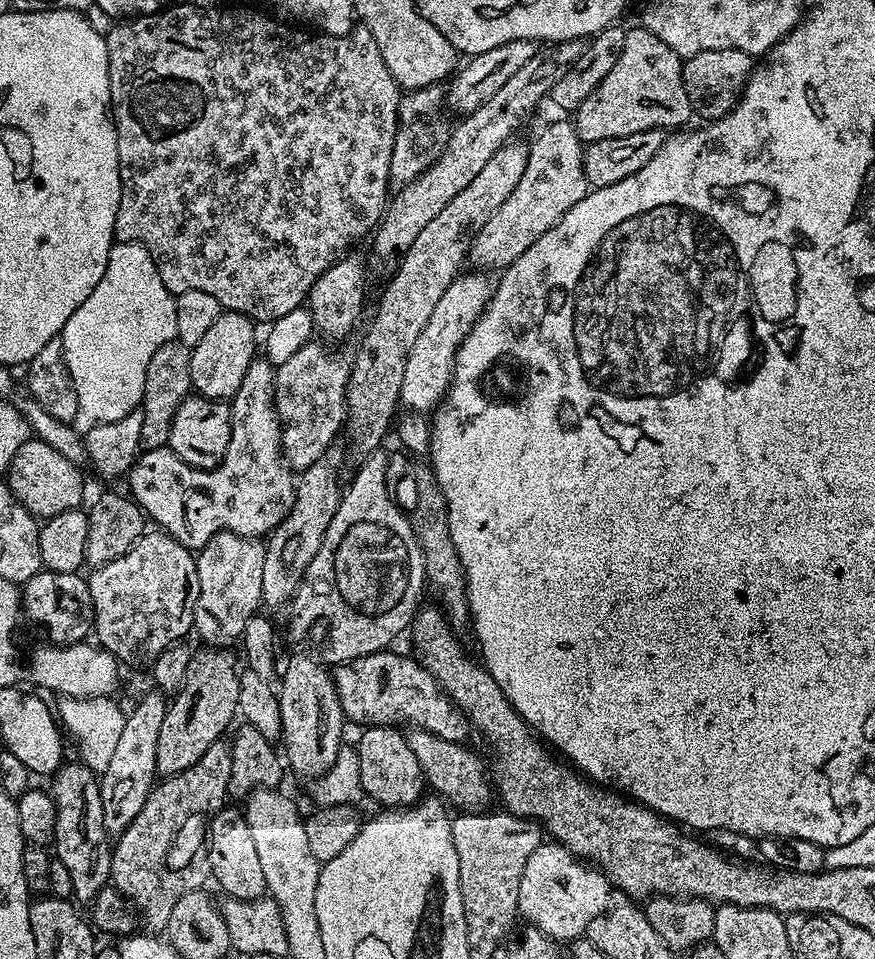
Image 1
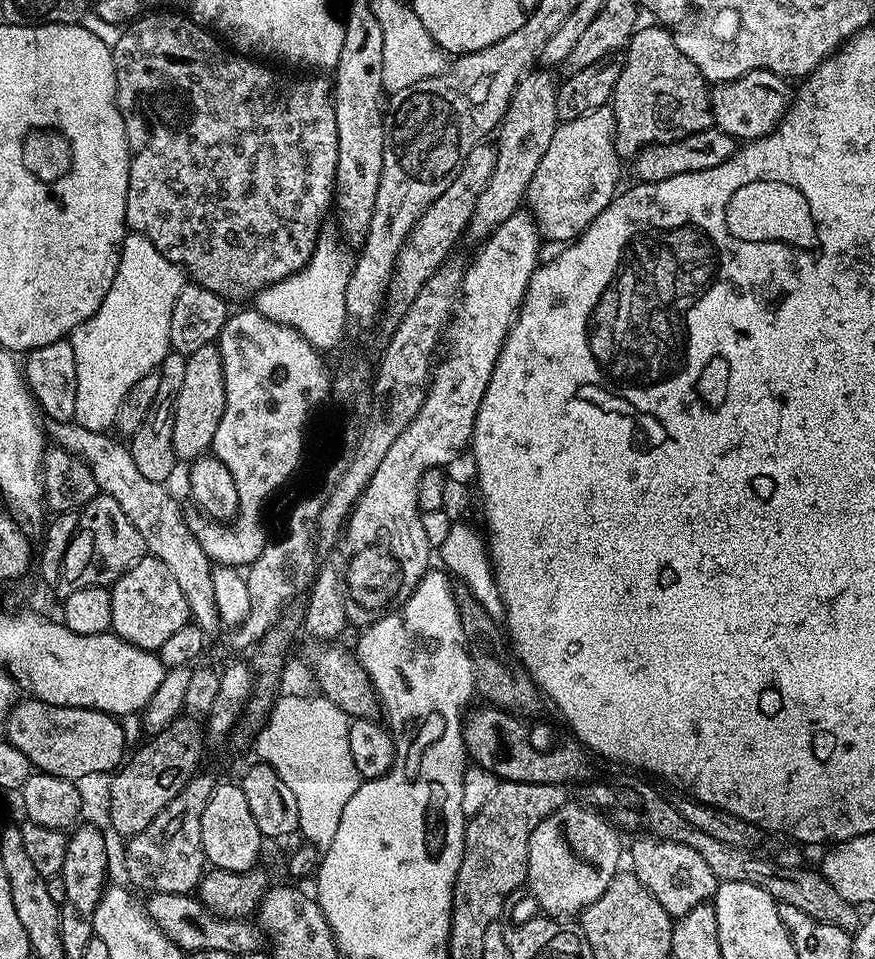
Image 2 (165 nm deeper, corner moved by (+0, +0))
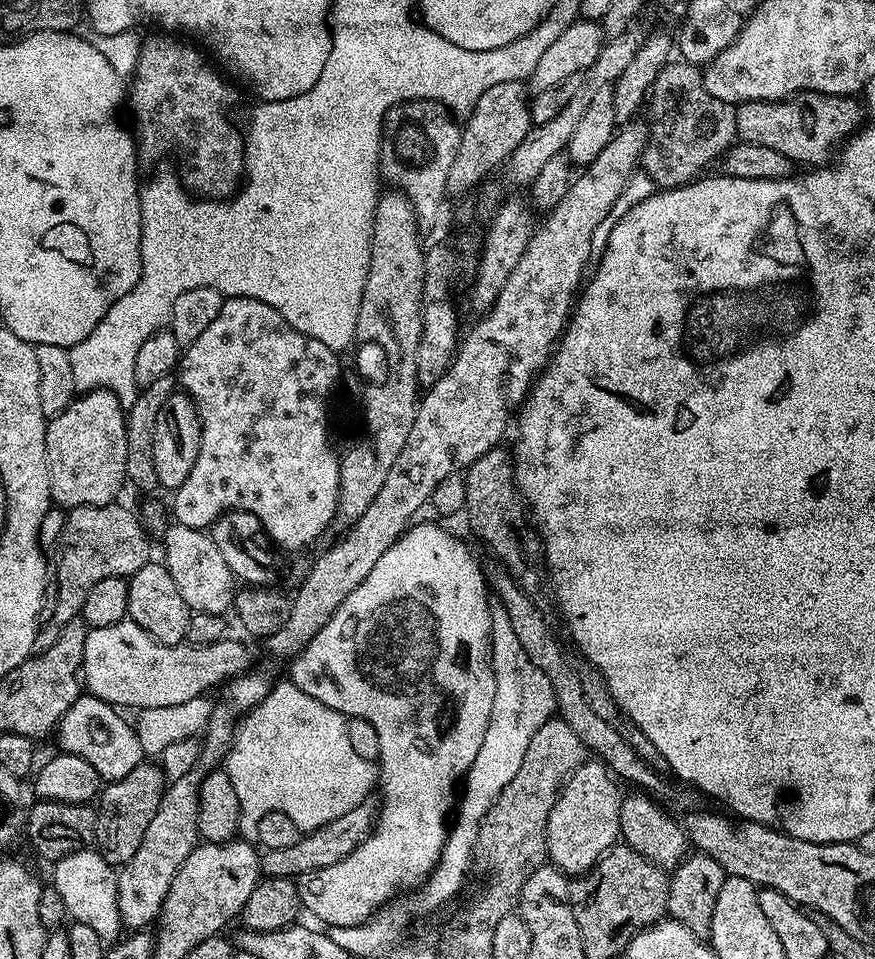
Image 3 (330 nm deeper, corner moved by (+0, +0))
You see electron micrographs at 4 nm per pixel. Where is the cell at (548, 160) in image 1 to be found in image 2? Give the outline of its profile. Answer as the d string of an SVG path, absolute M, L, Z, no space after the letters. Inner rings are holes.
M611 107L590 110L582 118L557 123L526 197L527 211L536 219L541 237L545 241L571 242L582 235L618 195L620 164L622 157L616 153L616 119Z

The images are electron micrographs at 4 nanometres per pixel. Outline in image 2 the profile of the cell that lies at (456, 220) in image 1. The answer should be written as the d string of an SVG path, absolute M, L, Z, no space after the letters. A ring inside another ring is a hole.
M529 71L528 75L523 76L518 82L508 103L508 113L500 121L498 135L494 140L496 149L494 174L490 174L490 182L486 190L482 190L478 198L478 206L474 206L474 214L468 221L467 235L473 236L476 242L483 241L494 229L502 226L506 218L521 211L528 194L528 187L534 178L534 170L538 170L538 162L550 147L550 138L554 138L554 130L558 123L556 119L558 80L548 73L551 71L536 71Z

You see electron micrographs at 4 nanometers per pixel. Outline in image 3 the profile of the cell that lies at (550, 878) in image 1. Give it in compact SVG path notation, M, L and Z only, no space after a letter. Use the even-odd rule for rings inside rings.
M592 758L572 769L556 795L546 826L547 859L569 877L575 878L589 872L604 853L617 843L622 799L619 786L607 765Z

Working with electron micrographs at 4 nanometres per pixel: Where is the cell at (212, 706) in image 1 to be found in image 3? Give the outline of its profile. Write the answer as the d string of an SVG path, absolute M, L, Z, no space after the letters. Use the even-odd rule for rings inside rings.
M142 762L134 770L130 770L126 778L103 785L96 808L94 844L108 864L122 866L130 862L130 858L134 858L138 846L142 846L146 826L150 826L150 821L154 819L154 810L158 810L158 802L164 796L165 787L166 777L163 771L152 762Z

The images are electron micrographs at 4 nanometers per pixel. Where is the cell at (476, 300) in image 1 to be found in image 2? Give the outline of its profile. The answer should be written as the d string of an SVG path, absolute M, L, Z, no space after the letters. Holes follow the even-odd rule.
M521 210L506 218L502 226L498 226L488 235L479 245L480 253L473 258L472 265L469 263L465 269L464 281L460 284L460 298L446 332L448 357L444 361L441 359L433 367L428 393L414 422L410 422L410 426L406 426L406 430L402 430L402 434L398 434L398 438L390 442L386 458L382 458L378 470L374 470L374 478L370 478L342 532L342 546L344 542L344 548L348 551L348 565L343 565L342 568L346 591L344 606L348 621L353 625L367 626L400 607L430 570L428 532L424 529L425 517L418 506L418 482L422 482L422 474L427 468L443 469L444 464L458 459L460 451L469 447L476 415L486 394L486 386L490 382L490 374L494 370L508 331L516 320L516 313L524 302L532 272L541 263L540 244L542 245L542 237L540 229L536 226L536 219L532 217L531 212Z

